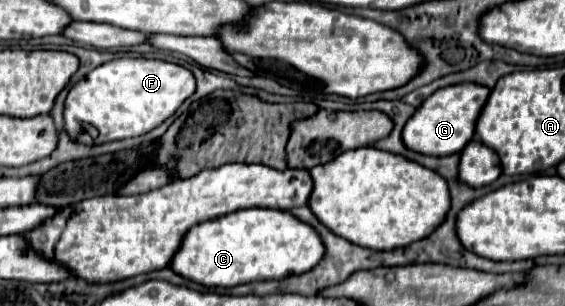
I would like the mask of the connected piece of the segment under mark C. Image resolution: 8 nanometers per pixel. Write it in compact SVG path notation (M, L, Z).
M242 209L190 229L170 269L204 287L234 287L308 273L322 261L324 253L326 245L318 231L290 211Z

